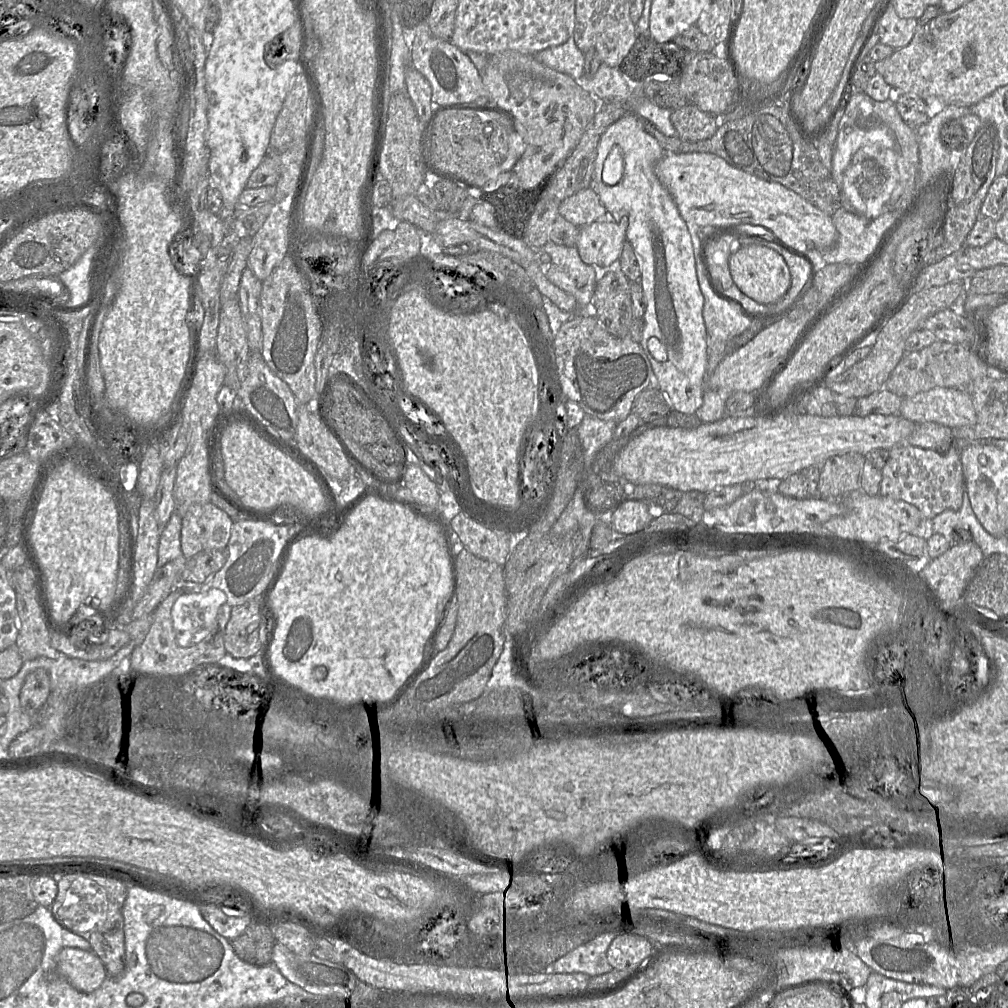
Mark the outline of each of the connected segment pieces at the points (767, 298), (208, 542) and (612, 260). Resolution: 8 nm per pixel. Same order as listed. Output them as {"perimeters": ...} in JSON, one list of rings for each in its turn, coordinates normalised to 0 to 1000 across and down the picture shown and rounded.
{"perimeters":[[[[743,242],[733,245],[723,255],[723,269],[728,281],[769,313],[782,309],[793,297],[797,285],[788,277],[776,253],[767,246]]],[[[210,498],[183,505],[180,545],[185,555],[201,546],[223,546],[232,517]]],[[[604,216],[575,224],[571,246],[581,262],[606,267],[611,265],[620,239],[619,225]]]]}

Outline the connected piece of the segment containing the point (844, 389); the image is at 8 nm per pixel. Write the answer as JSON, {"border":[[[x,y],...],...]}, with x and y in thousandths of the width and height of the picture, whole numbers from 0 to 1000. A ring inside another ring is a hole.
{"border":[[[959,280],[925,284],[913,290],[903,288],[902,296],[898,296],[892,307],[872,326],[863,351],[840,366],[837,365],[837,358],[834,356],[826,360],[815,380],[830,391],[847,395],[858,394],[878,385],[884,370],[899,350],[899,337],[903,331],[915,325],[919,316],[934,308],[945,307],[948,310],[957,312],[958,292]]]}

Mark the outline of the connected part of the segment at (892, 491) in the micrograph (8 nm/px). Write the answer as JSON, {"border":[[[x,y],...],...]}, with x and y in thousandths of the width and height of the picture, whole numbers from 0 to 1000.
{"border":[[[901,438],[891,440],[883,445],[883,453],[874,467],[872,491],[908,501],[921,515],[940,505],[949,506],[954,501],[957,477],[949,442],[939,448],[931,448]]]}

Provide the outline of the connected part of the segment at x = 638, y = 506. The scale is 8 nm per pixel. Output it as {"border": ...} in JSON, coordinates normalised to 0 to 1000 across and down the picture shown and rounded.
{"border":[[[619,496],[606,505],[606,520],[618,530],[638,528],[647,515],[642,498],[636,496]]]}

